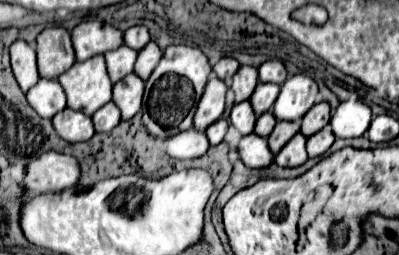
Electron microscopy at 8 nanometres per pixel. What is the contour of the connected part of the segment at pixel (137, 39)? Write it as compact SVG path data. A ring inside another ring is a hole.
M132 26L124 32L124 44L134 50L142 50L148 44L148 40L150 40L150 36L144 26Z

